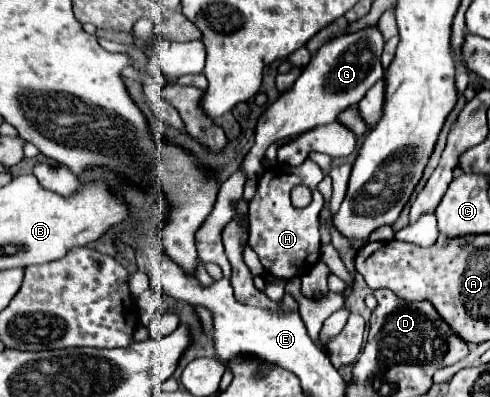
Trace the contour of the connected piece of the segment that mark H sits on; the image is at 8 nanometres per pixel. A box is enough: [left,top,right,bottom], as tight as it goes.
[248,159,324,279]

